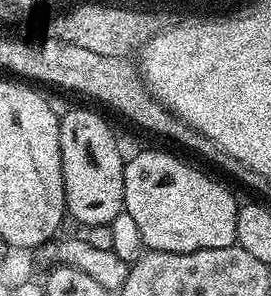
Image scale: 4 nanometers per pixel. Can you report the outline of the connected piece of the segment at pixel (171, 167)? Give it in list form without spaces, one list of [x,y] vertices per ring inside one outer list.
[[[147,147],[126,162],[124,211],[132,214],[149,251],[192,252],[236,244],[240,200],[224,185],[170,152]]]

